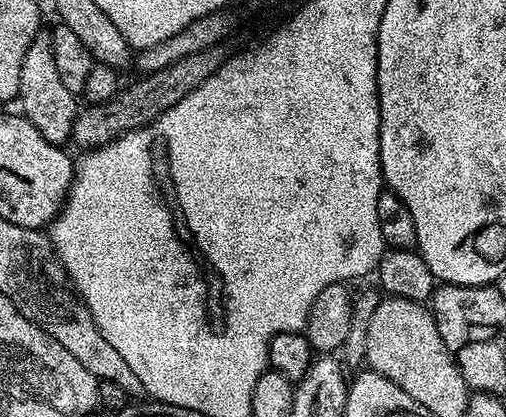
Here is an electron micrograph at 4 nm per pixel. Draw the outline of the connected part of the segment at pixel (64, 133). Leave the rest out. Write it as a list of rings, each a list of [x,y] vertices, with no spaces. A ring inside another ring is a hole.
[[[41,33],[30,41],[30,49],[26,57],[22,57],[22,81],[20,82],[20,94],[18,96],[19,110],[24,118],[29,119],[46,137],[46,141],[57,145],[64,145],[72,138],[72,123],[76,119],[78,110],[77,96],[66,85],[62,85],[58,78],[58,69],[54,66],[54,53],[52,52],[51,34]]]

